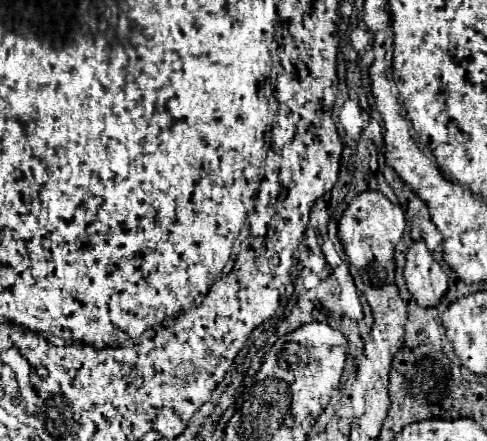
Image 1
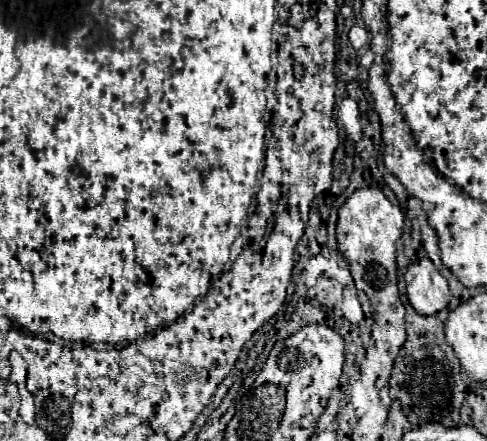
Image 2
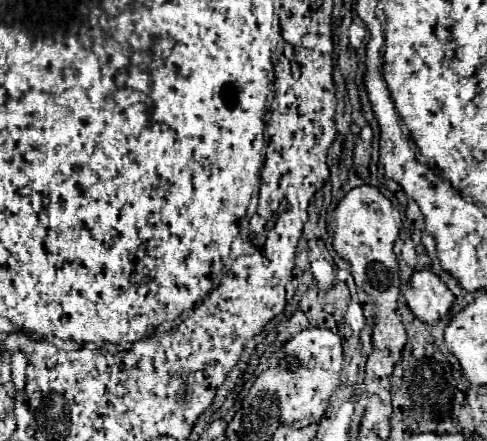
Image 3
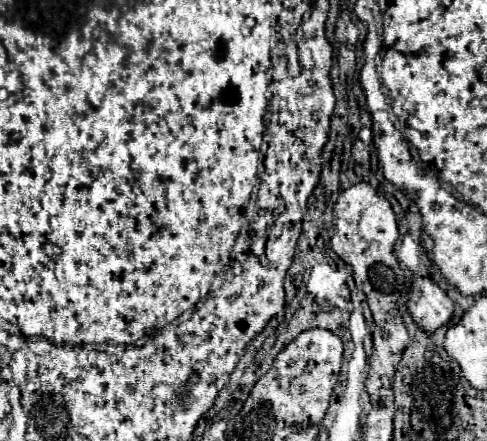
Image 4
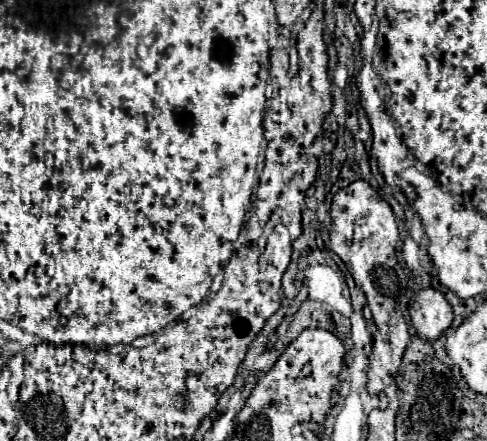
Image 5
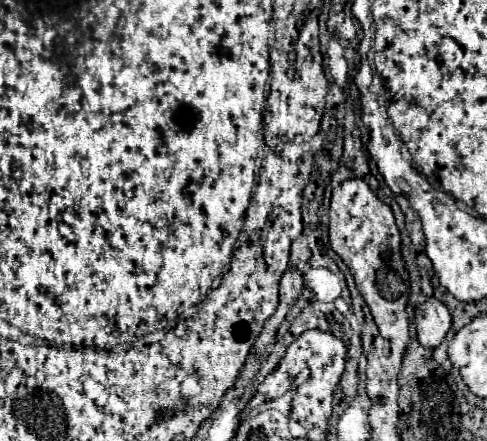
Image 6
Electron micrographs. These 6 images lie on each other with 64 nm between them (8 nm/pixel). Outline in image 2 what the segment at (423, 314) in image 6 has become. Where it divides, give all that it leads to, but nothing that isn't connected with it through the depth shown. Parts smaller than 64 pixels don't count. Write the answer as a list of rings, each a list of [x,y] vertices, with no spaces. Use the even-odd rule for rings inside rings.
[[[428,256],[412,260],[404,274],[404,280],[408,300],[418,314],[434,316],[450,302],[448,282]]]

